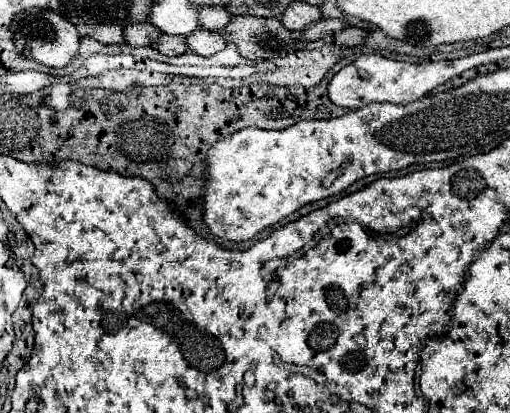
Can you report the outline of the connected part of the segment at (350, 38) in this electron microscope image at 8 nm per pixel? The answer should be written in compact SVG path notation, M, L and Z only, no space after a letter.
M345 27L345 29L341 29L339 33L333 35L333 41L335 41L335 45L339 45L339 47L353 47L353 45L359 45L359 43L365 39L365 35L367 35L365 29Z

